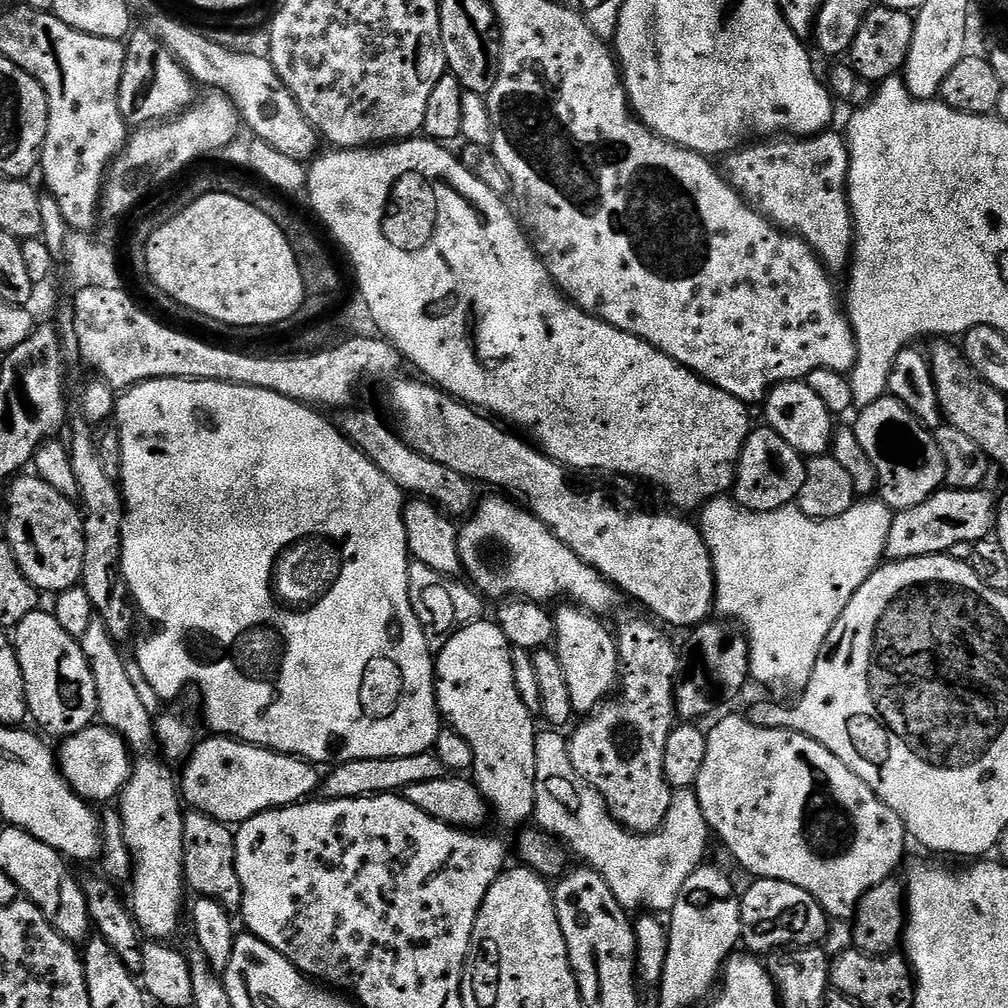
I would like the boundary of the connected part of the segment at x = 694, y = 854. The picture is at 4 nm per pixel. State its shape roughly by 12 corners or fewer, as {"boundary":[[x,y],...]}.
{"boundary":[[559,731],[536,737],[534,820],[626,910],[671,913],[705,863],[695,791],[629,832],[574,770]]}

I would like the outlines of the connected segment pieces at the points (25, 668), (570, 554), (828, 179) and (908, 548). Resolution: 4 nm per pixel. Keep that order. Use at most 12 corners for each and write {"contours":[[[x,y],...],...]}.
{"contours":[[[37,610],[14,629],[29,717],[63,738],[97,719],[79,640]],[[492,494],[457,531],[481,597],[622,601],[533,512]],[[768,138],[722,171],[829,273],[853,259],[848,142]],[[945,487],[893,515],[889,561],[989,539],[997,501]]]}

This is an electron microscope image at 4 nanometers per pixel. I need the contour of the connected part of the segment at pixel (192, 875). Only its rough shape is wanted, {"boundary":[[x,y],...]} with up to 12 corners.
{"boundary":[[185,811],[184,883],[229,914],[242,909],[236,834]]}

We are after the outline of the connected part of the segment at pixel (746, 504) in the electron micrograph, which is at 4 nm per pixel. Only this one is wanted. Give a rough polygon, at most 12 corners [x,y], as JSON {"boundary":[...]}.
{"boundary":[[753,427],[736,466],[734,499],[752,512],[791,505],[805,457]]}

